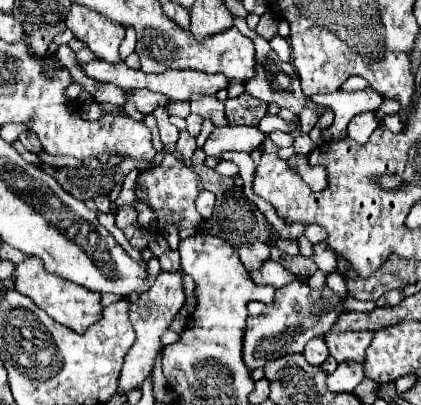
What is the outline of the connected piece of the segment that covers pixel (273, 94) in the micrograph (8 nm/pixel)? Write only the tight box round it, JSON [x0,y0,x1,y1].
[233,17,323,117]

